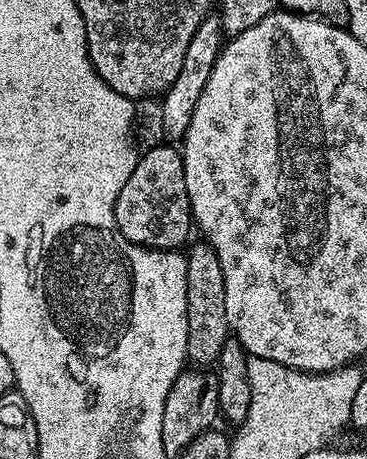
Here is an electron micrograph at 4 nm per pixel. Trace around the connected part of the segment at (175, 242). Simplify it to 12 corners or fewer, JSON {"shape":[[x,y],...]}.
{"shape":[[181,151],[138,157],[115,220],[136,246],[180,251],[195,223]]}

